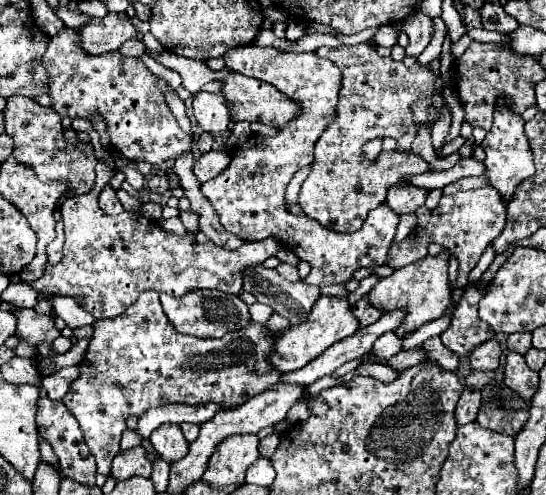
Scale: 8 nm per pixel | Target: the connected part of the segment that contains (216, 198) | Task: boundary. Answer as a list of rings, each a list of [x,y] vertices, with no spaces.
[[[258,45],[232,49],[224,55],[224,61],[228,69],[262,79],[302,105],[302,115],[280,127],[278,137],[250,139],[244,147],[232,153],[230,167],[224,169],[224,173],[202,185],[202,193],[216,209],[224,229],[238,235],[242,241],[276,237],[284,247],[294,251],[300,261],[312,265],[310,275],[304,280],[318,287],[330,283],[342,285],[344,281],[352,279],[352,273],[358,267],[384,265],[398,225],[398,215],[386,203],[376,207],[364,221],[362,229],[352,235],[332,233],[320,227],[318,221],[306,215],[294,215],[284,207],[284,193],[292,175],[300,167],[312,163],[314,143],[334,117],[342,79],[340,69],[332,61],[320,59],[316,53],[280,53],[278,49]]]

